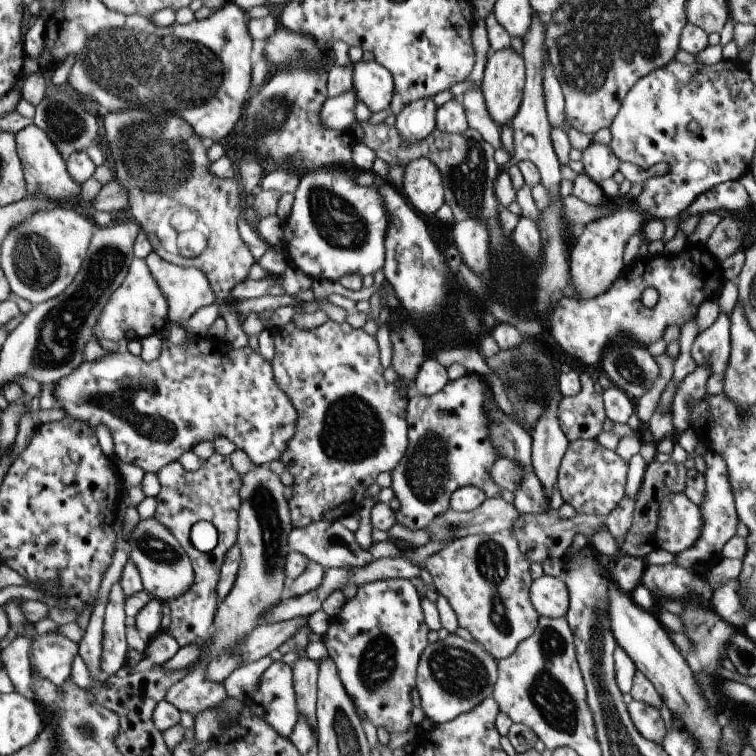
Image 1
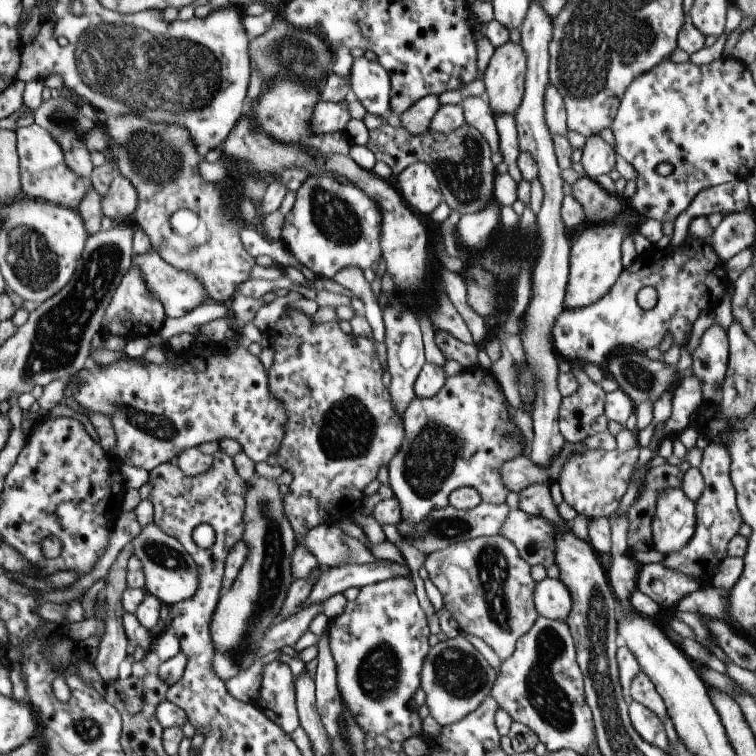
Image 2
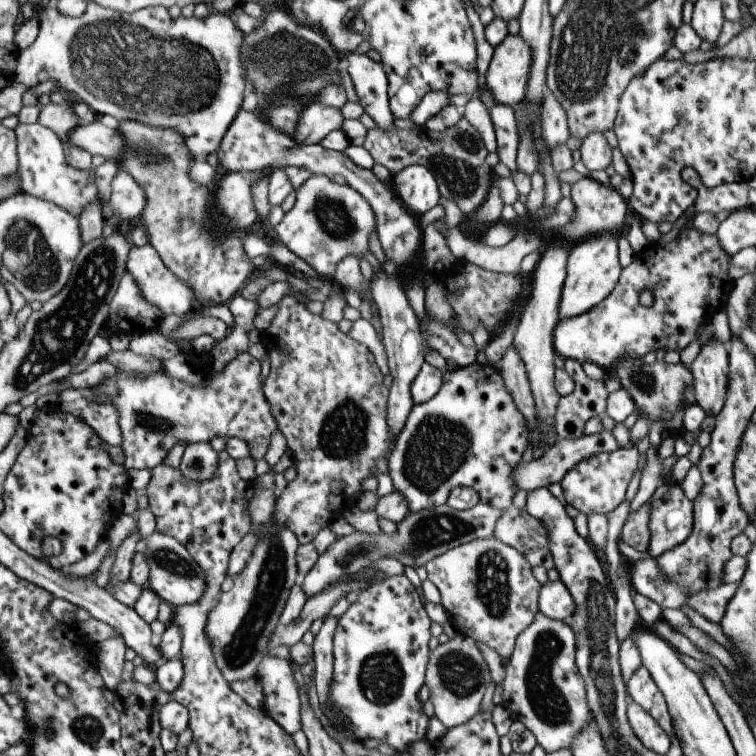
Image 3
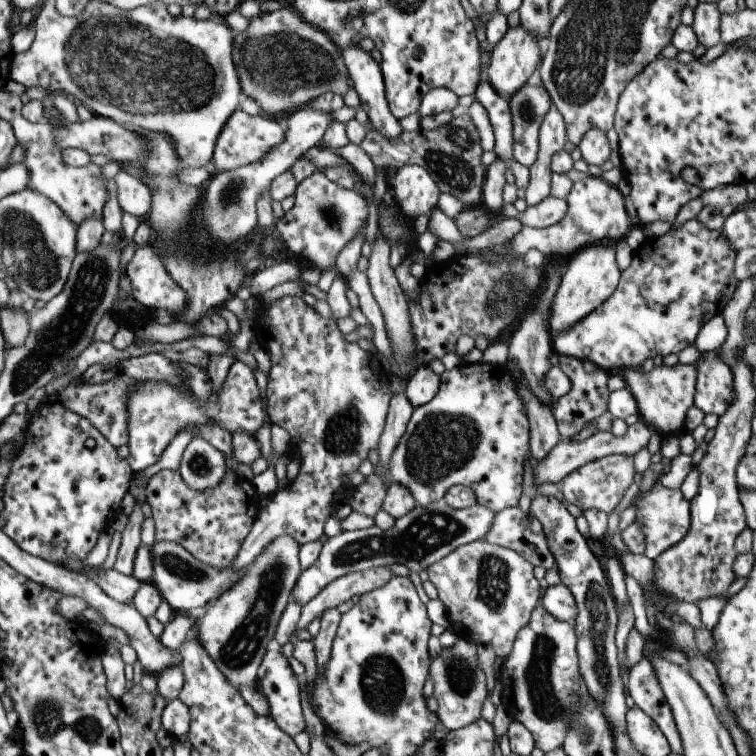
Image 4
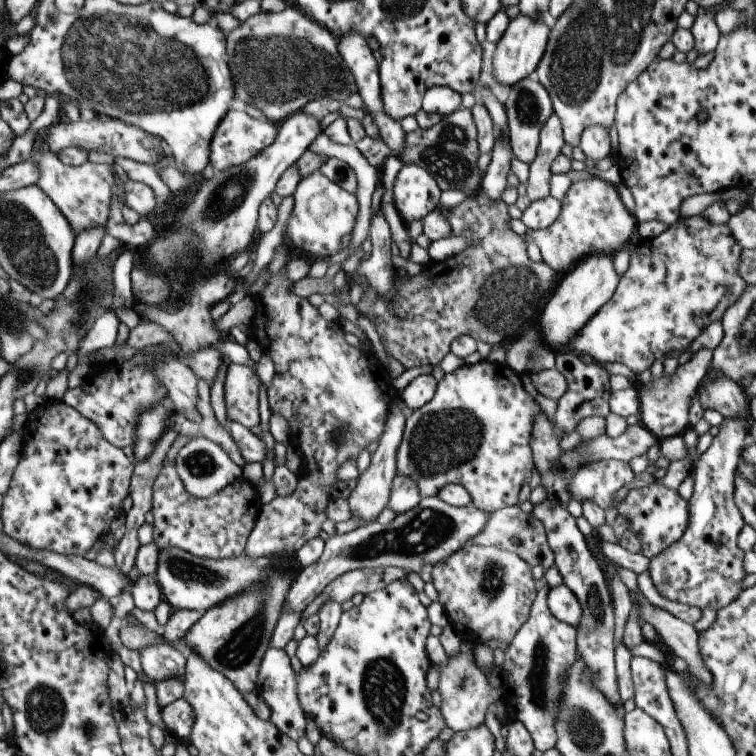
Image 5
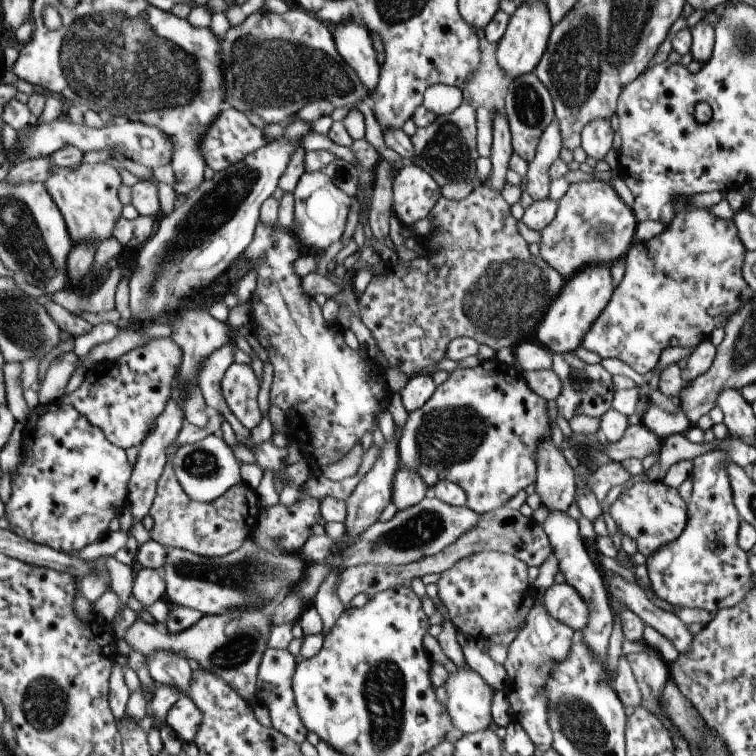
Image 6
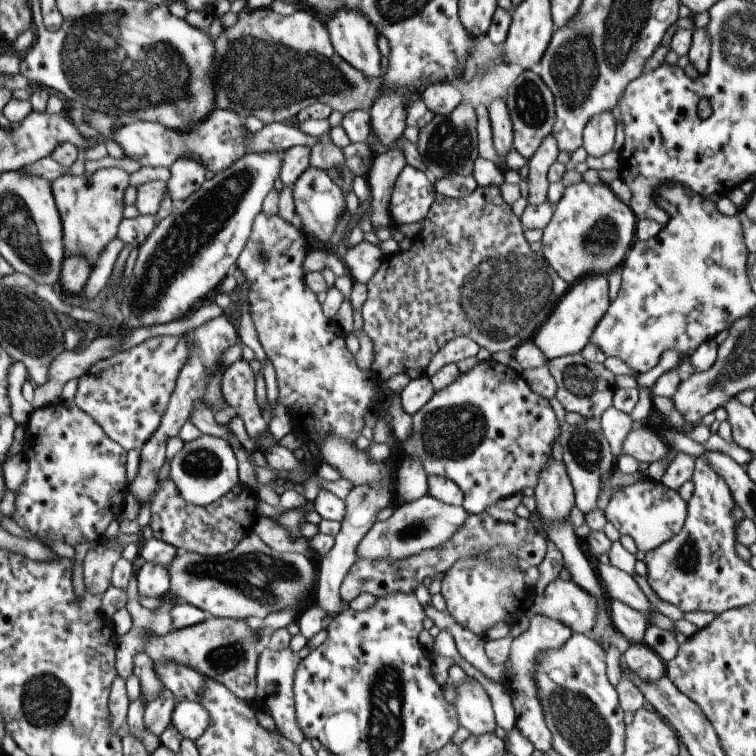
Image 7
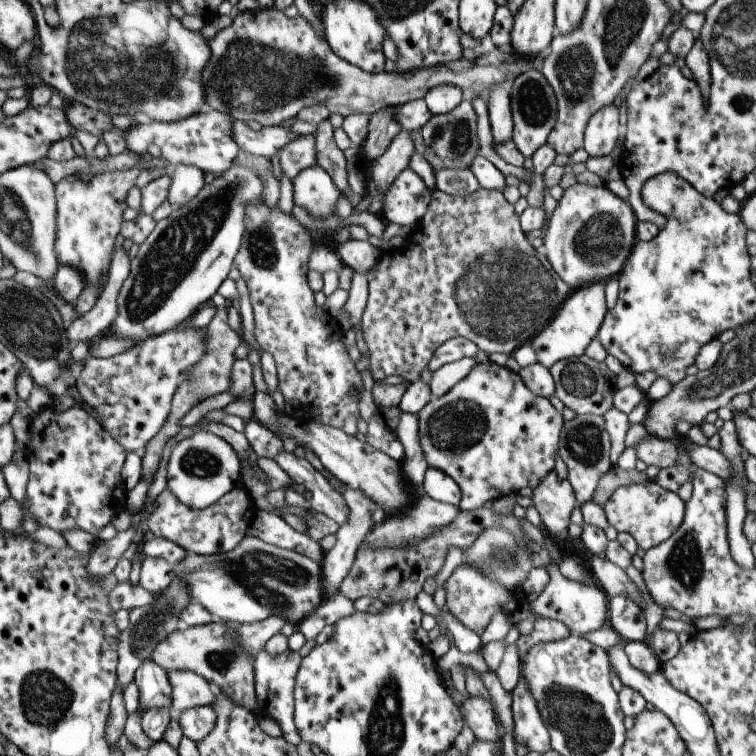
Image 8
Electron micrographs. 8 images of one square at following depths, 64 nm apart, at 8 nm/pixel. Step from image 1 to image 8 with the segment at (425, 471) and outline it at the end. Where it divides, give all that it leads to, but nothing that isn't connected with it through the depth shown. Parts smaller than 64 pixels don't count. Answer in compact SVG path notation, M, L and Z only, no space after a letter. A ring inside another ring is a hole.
M490 361L483 362L483 364L475 364L469 373L459 380L450 390L438 398L431 398L427 402L417 416L417 439L419 440L422 458L425 460L426 467L434 469L449 476L457 487L460 489L460 496L462 507L467 511L481 509L485 502L492 502L508 494L517 494L521 488L529 487L535 489L540 481L554 468L554 458L558 448L558 437L561 433L561 426L563 424L561 414L555 411L547 398L536 396L529 391L524 383L519 378L515 369L508 370L504 366L497 366Z

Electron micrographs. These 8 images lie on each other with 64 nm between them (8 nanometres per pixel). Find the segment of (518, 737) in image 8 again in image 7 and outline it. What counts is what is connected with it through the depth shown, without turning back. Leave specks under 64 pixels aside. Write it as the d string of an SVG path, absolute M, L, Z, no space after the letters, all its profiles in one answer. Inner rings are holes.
M528 616L529 626L522 634L513 639L508 652L507 661L504 667L509 670L509 680L502 684L504 690L508 693L515 714L514 728L529 740L533 749L545 753L551 749L552 735L549 733L544 722L543 710L538 698L537 686L534 679L534 671L539 661L539 654L545 650L557 650L565 644L572 636L571 630L561 624L561 622L545 616Z

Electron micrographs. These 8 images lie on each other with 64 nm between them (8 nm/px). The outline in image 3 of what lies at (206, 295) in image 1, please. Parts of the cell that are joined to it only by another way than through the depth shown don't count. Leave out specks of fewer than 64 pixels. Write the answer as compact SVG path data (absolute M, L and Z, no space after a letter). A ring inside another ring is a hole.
M147 242L143 246L132 246L125 262L127 274L133 275L133 280L139 288L141 300L145 300L147 304L159 308L163 316L173 314L175 316L187 316L195 309L195 302L191 288L181 282L179 278L175 278L163 262L158 257L157 251Z

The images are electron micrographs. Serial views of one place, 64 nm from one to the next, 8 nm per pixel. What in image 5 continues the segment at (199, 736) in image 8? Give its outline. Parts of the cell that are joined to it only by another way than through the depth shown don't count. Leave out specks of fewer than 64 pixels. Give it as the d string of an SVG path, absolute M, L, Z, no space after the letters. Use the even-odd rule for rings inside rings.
M183 698L160 709L161 720L167 732L178 742L187 742L193 723L192 709Z

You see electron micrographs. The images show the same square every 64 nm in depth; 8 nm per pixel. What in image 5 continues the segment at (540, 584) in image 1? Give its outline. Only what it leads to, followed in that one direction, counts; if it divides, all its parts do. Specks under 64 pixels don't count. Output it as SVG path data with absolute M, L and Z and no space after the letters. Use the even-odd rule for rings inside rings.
M563 584L549 588L546 595L546 606L557 621L577 627L580 607L575 596Z

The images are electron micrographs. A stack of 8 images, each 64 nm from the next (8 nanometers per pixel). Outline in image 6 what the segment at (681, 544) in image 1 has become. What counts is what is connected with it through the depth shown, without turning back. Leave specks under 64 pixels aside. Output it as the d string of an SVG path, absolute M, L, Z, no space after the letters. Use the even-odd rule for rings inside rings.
M648 479L633 484L629 490L623 490L615 502L608 506L607 513L610 513L622 534L633 540L636 550L644 557L678 538L686 524L686 503L681 500L676 489L664 486L661 480Z

